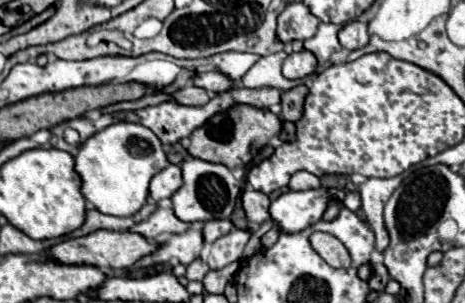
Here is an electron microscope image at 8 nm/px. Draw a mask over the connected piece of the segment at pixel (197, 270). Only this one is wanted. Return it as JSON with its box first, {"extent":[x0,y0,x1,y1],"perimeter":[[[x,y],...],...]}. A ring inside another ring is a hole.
{"extent":[187,258,209,280],"perimeter":[[[199,258],[199,260],[193,260],[189,266],[187,266],[187,280],[203,280],[203,276],[209,272],[209,266]]]}

